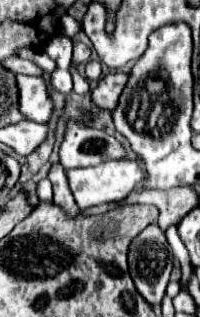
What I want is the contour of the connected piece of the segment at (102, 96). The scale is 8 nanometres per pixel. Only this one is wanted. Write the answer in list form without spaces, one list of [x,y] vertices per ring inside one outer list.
[[[109,73],[105,75],[99,85],[91,91],[91,101],[95,103],[97,109],[107,109],[113,111],[117,107],[117,99],[127,83],[125,73]]]

